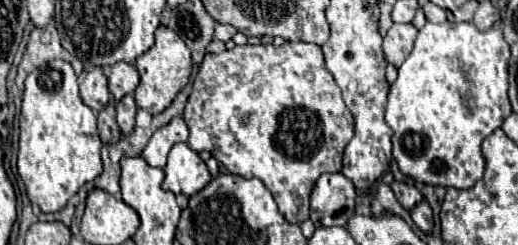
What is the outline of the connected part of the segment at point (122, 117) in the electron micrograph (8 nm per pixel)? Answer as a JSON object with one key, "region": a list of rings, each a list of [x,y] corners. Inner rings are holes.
{"region":[[[125,95],[115,105],[115,111],[117,111],[117,123],[121,127],[121,133],[123,135],[129,135],[135,129],[135,111],[137,111],[137,105],[135,105],[133,95]]]}

